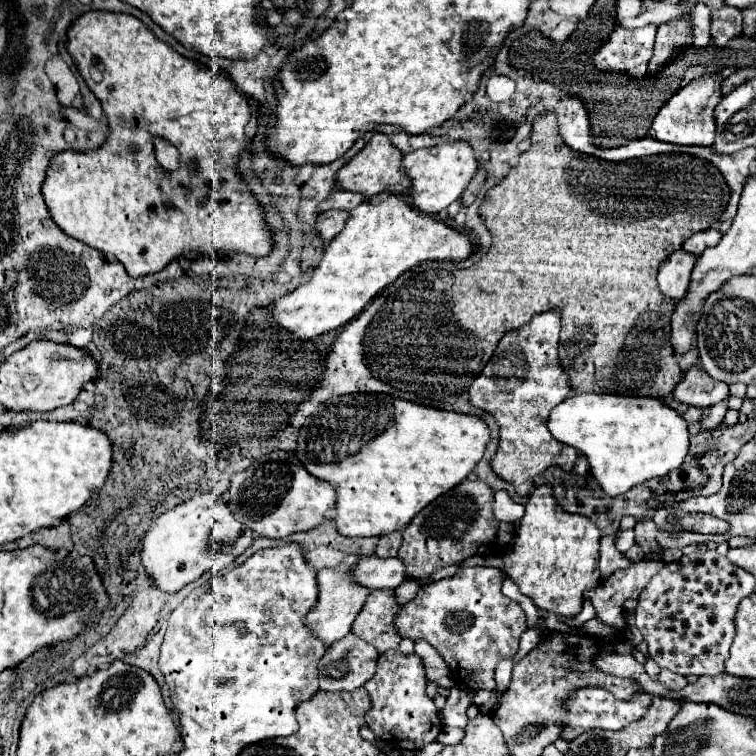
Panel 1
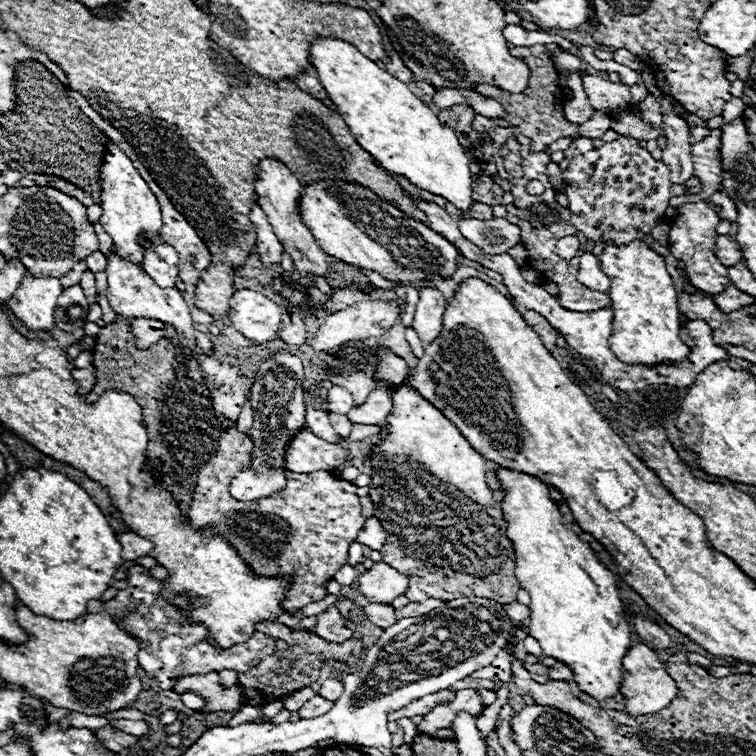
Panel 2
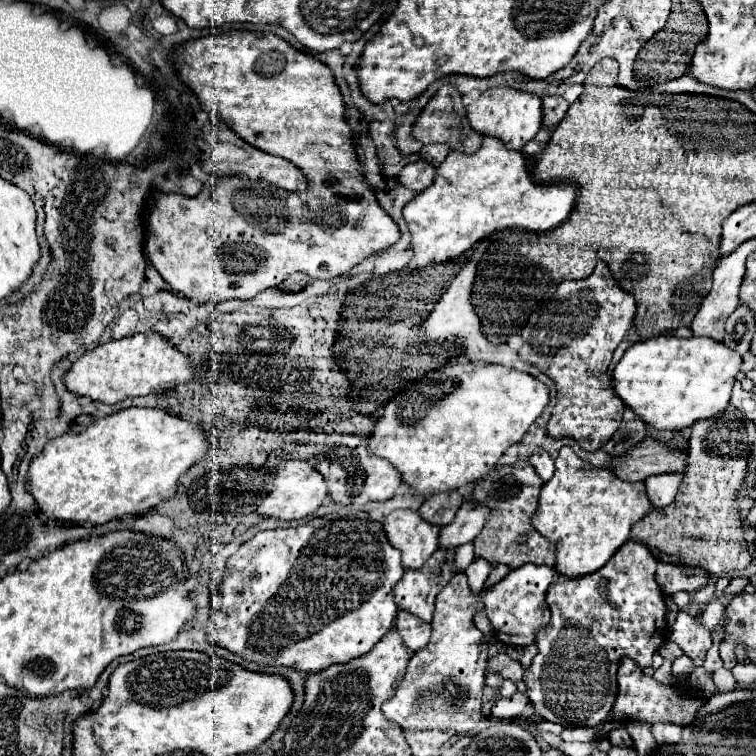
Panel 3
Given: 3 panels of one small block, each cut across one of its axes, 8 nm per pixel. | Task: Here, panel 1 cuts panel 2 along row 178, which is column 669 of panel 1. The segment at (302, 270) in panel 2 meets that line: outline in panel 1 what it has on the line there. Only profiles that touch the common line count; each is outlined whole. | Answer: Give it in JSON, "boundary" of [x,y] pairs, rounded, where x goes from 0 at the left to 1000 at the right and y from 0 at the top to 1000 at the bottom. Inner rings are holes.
{"boundary":[[[902,331],[889,333],[870,354],[873,386],[889,397],[902,397],[913,376],[913,360],[918,354],[918,347],[921,341],[915,336],[907,336]]]}

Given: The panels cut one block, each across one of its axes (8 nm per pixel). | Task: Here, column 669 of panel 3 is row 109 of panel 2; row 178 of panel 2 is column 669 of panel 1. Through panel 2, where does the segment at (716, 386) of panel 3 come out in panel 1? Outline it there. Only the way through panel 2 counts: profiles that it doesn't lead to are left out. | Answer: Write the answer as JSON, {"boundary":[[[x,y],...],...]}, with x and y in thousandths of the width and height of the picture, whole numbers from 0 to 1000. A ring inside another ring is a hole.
{"boundary":[[[762,521],[741,532],[725,550],[728,574],[749,587],[762,593],[778,606],[780,627],[788,632],[791,643],[802,656],[812,659],[831,651],[833,646],[868,632],[881,630],[886,622],[897,619],[910,601],[910,561],[889,540],[876,534],[870,526],[844,526],[844,524],[817,524],[817,521]]]}

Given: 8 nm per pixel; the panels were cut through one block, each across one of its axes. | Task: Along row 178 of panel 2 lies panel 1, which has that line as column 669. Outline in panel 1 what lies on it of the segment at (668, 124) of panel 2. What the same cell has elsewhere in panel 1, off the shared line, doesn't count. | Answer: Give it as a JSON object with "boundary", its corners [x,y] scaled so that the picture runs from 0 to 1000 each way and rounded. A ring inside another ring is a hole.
{"boundary":[[[876,886],[876,889],[873,889],[873,894],[870,894],[870,899],[873,899],[873,902],[876,902],[881,910],[889,910],[889,913],[905,910],[905,907],[910,905],[905,894],[892,892],[892,889],[886,889],[886,886]]]}

